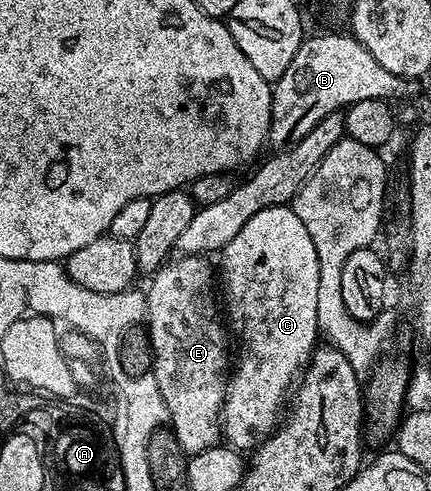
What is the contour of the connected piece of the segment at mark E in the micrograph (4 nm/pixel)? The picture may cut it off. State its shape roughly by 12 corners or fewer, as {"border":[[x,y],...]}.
{"border":[[203,255],[151,276],[146,341],[189,457],[221,442],[230,335]]}

